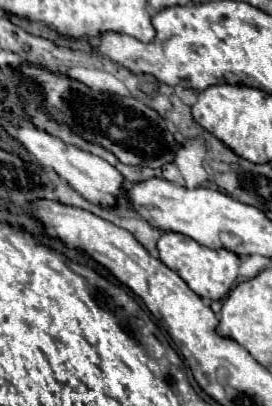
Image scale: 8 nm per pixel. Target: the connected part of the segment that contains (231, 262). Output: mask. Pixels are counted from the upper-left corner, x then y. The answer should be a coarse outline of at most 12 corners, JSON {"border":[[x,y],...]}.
{"border":[[163,232],[157,250],[201,298],[233,288],[239,256]]}

